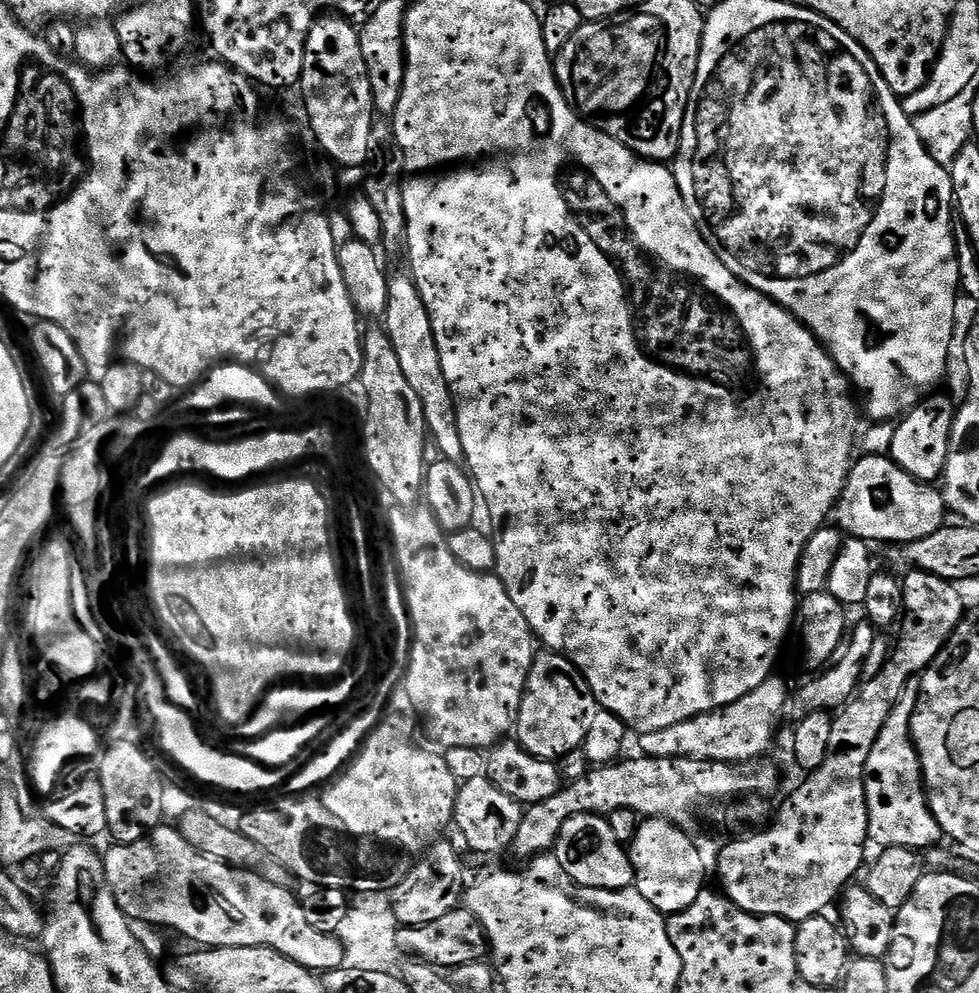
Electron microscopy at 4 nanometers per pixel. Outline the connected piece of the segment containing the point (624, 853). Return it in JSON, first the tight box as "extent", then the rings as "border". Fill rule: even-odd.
{"extent":[554,816,636,890],"border":[[[602,816],[570,818],[556,839],[554,855],[558,862],[562,862],[562,870],[566,870],[575,884],[581,884],[583,888],[622,890],[633,887],[636,879],[629,849],[620,844],[618,838],[614,838],[614,830],[610,830],[607,819]]]}

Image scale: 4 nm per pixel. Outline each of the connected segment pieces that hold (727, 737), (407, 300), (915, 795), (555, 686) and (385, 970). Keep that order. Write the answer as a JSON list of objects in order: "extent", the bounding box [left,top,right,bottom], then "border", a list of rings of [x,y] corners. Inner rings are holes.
[{"extent":[639,674,790,764],"border":[[[779,674],[768,677],[758,690],[750,690],[746,698],[738,698],[725,708],[719,708],[713,712],[707,712],[701,716],[690,718],[686,722],[678,722],[678,726],[668,726],[666,730],[656,730],[654,732],[643,733],[639,737],[639,751],[646,756],[654,758],[690,758],[691,760],[709,760],[710,762],[726,762],[727,764],[745,764],[748,760],[758,760],[767,757],[768,747],[772,744],[772,739],[776,736],[776,727],[780,724],[780,719],[786,716],[786,709],[790,704],[790,687]]]},{"extent":[382,271,464,465],"border":[[[407,271],[392,272],[388,277],[389,297],[382,325],[388,332],[394,351],[398,354],[399,365],[410,382],[411,389],[418,394],[425,415],[425,426],[431,443],[443,459],[463,465],[464,450],[462,434],[458,434],[458,414],[456,403],[452,397],[450,386],[446,382],[446,374],[442,374],[442,358],[438,358],[438,342],[434,342],[434,326],[430,326],[430,314],[426,310],[426,302],[422,302],[422,294],[418,294],[418,286],[412,281]]]},{"extent":[864,683,945,850],"border":[[[919,683],[908,684],[890,718],[886,718],[886,726],[882,726],[882,734],[878,734],[878,742],[874,742],[874,750],[870,750],[870,758],[866,762],[864,785],[868,807],[868,838],[880,850],[927,850],[937,847],[945,839],[928,805],[924,775],[920,772],[920,756],[912,742],[912,715],[919,697]]]},{"extent":[514,650,602,762],"border":[[[544,650],[532,663],[514,736],[524,751],[556,762],[575,748],[583,748],[590,725],[600,711],[602,709],[583,674],[559,652]]]},{"extent":[335,892,402,974],"border":[[[370,892],[351,905],[335,936],[342,942],[344,963],[354,970],[375,970],[377,974],[397,974],[402,967],[398,930],[402,925],[392,909],[391,899],[382,892]]]}]

